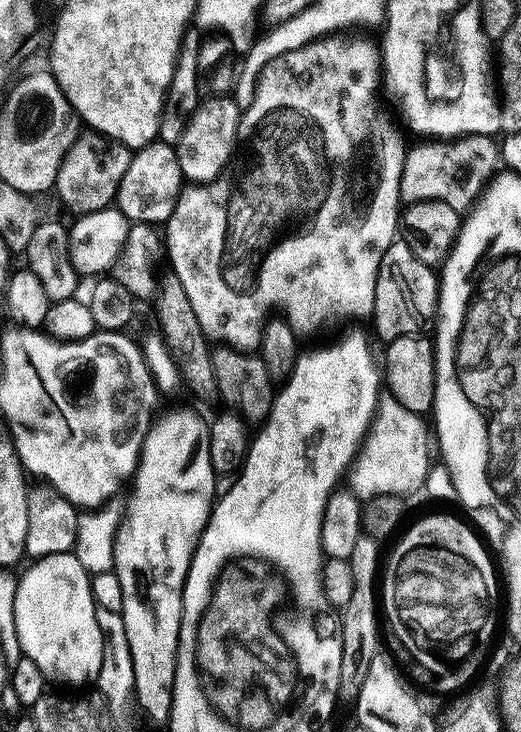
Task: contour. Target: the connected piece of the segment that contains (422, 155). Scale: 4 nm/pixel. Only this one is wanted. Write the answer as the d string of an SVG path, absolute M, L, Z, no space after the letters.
M457 136L428 138L423 142L425 144L413 143L407 149L405 165L398 177L399 199L405 205L419 200L442 200L454 206L456 212L467 213L497 171L497 141L490 136Z

